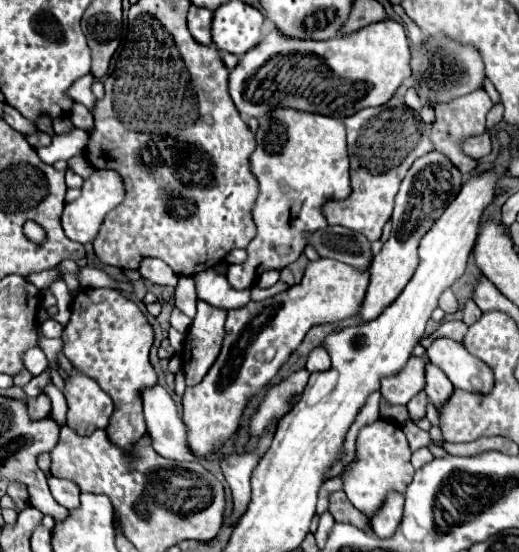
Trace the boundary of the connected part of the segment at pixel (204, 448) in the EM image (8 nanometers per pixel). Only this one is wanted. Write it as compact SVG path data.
M320 259L308 263L302 283L284 291L282 297L266 299L262 303L250 301L240 309L228 311L226 337L216 365L210 367L202 383L186 387L182 397L186 441L198 461L208 459L232 437L248 401L270 383L312 325L336 323L358 315L366 297L368 277L370 267L352 269L336 259Z

